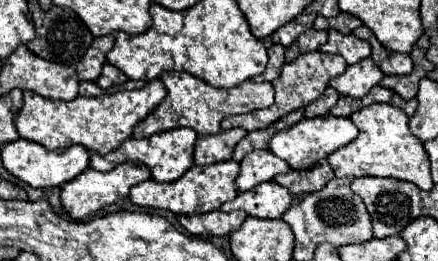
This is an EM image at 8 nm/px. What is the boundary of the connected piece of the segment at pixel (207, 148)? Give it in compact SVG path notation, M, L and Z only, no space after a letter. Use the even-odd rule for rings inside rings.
M232 128L224 130L212 136L198 136L196 148L194 148L194 162L200 166L214 164L214 162L224 162L232 158L234 146L246 136L246 130L242 128Z

